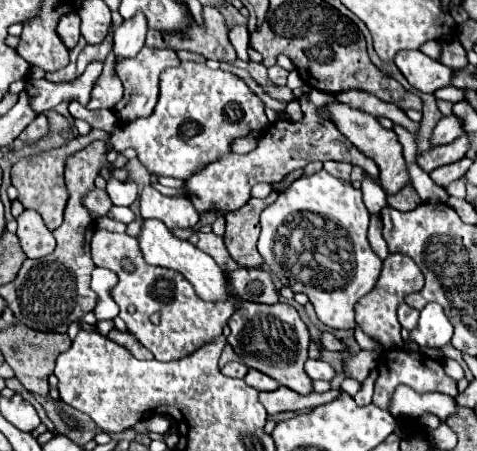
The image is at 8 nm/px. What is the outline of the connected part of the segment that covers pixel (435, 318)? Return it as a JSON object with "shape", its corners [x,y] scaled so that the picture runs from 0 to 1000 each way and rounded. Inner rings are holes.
{"shape":[[[908,670],[883,687],[874,727],[862,732],[857,754],[883,772],[887,767],[929,772],[933,763],[945,758],[945,741],[950,741],[950,723],[945,723],[941,705],[933,701],[929,678]]]}

